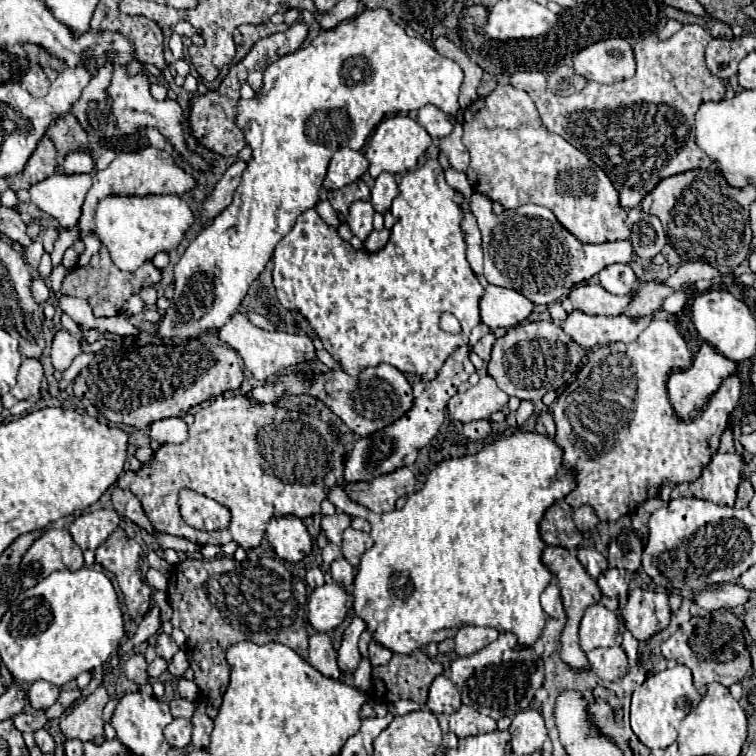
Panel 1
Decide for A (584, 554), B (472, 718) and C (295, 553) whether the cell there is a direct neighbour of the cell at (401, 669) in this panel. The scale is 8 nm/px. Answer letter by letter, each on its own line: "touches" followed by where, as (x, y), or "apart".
A: apart
B: apart
C: apart

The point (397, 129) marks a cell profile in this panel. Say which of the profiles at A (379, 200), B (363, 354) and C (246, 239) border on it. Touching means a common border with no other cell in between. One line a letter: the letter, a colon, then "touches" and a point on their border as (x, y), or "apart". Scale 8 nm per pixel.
A: touches (387, 172)
B: touches (407, 171)
C: touches (380, 122)

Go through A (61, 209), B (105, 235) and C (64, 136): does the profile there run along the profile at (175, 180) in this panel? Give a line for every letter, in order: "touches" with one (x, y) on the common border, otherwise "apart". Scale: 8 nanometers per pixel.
A: touches (84, 200)
B: touches (128, 194)
C: apart

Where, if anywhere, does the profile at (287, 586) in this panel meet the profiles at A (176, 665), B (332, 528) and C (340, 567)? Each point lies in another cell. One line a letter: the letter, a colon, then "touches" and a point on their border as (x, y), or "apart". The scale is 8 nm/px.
A: touches (187, 658)
B: apart
C: apart

